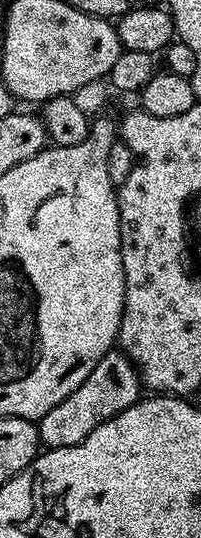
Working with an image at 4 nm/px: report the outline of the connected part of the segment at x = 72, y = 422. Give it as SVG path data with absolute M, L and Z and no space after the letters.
M121 352L105 354L100 364L96 364L92 372L88 372L88 380L84 380L84 384L80 384L80 388L76 388L72 396L60 400L60 404L56 404L52 412L37 419L39 443L47 450L72 448L72 444L80 444L80 440L87 438L91 432L96 432L100 424L112 420L112 416L124 412L124 408L139 401L138 390L140 391L138 371L129 358Z

